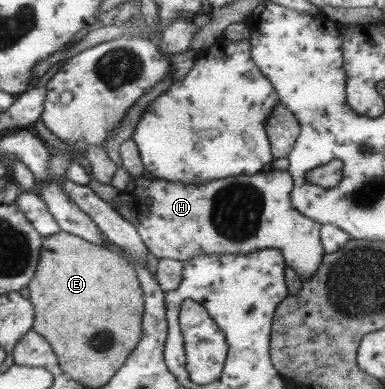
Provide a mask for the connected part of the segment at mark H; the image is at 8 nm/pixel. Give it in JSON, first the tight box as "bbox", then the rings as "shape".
{"bbox":[116,169,325,280],"shape":[[[263,169],[248,176],[229,176],[201,185],[185,185],[161,178],[141,179],[131,176],[126,189],[116,197],[117,213],[133,224],[148,247],[148,253],[158,258],[171,258],[182,262],[202,253],[247,254],[253,250],[278,249],[286,261],[286,267],[293,269],[303,280],[317,273],[325,250],[320,240],[320,224],[305,217],[293,207],[290,195],[294,183],[287,170]]]}

